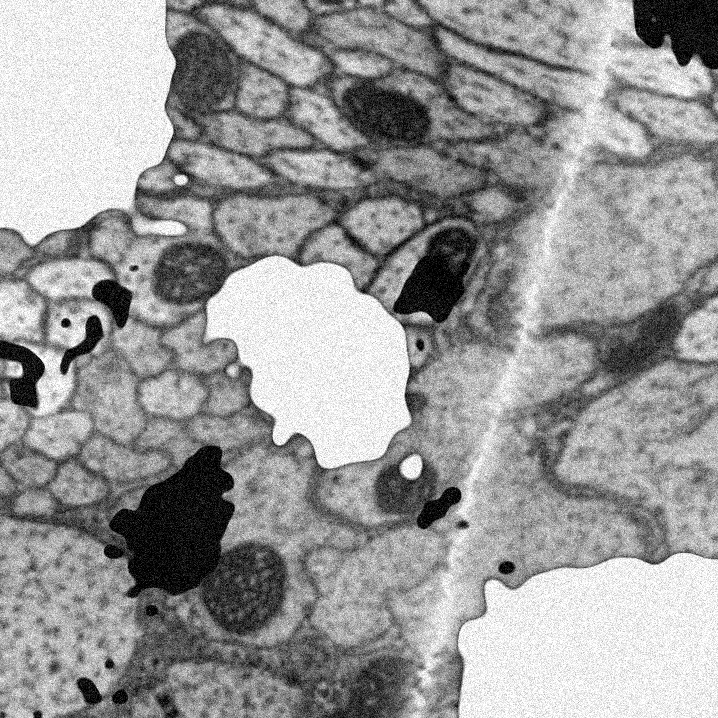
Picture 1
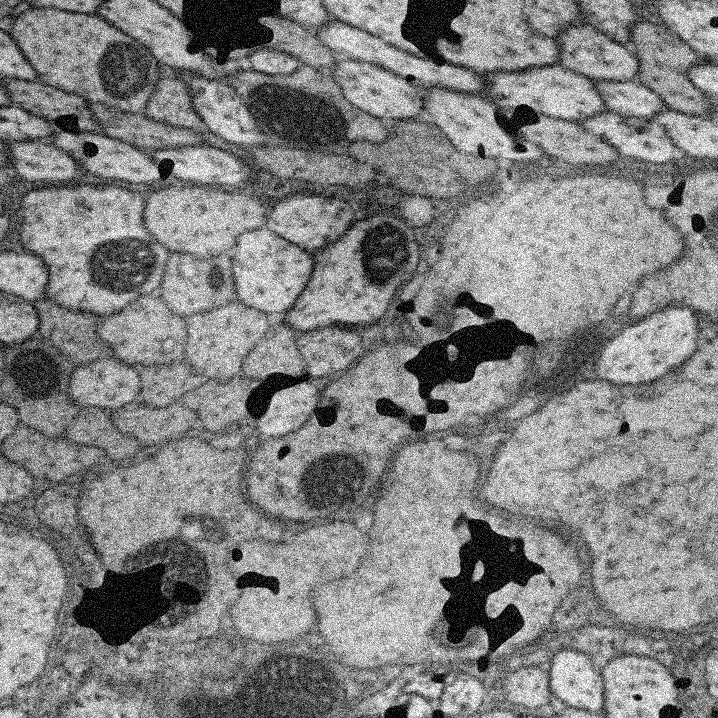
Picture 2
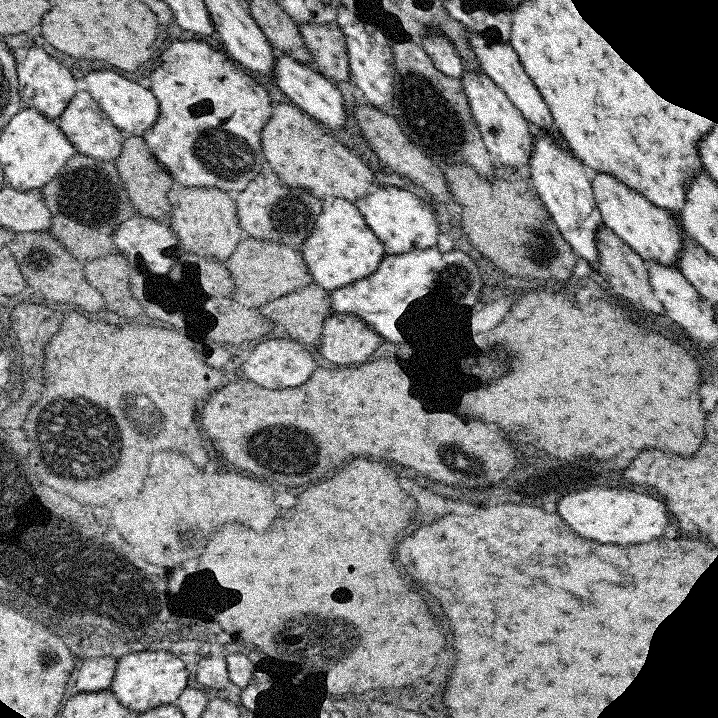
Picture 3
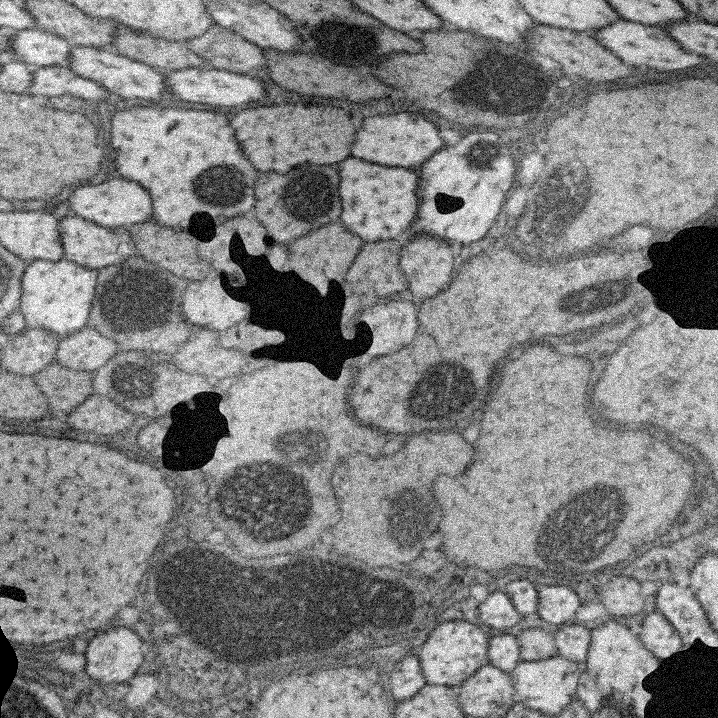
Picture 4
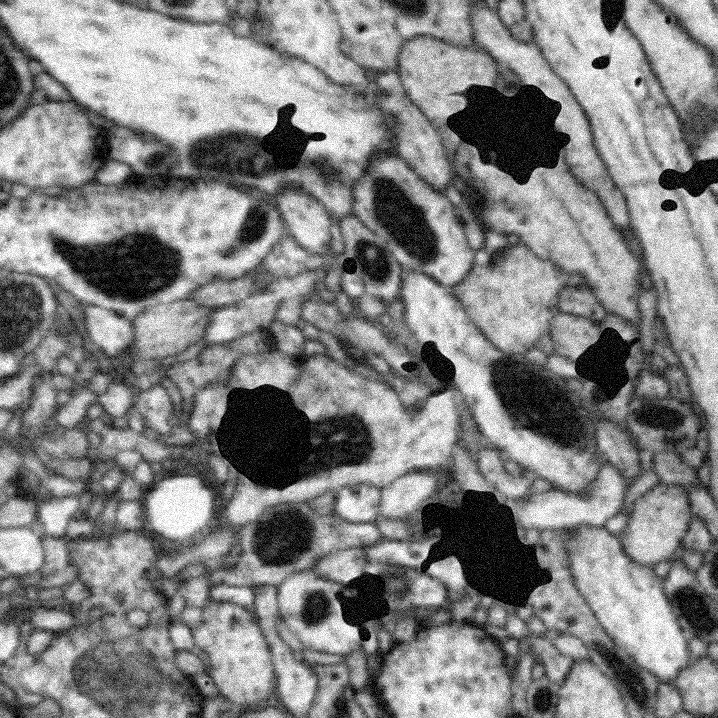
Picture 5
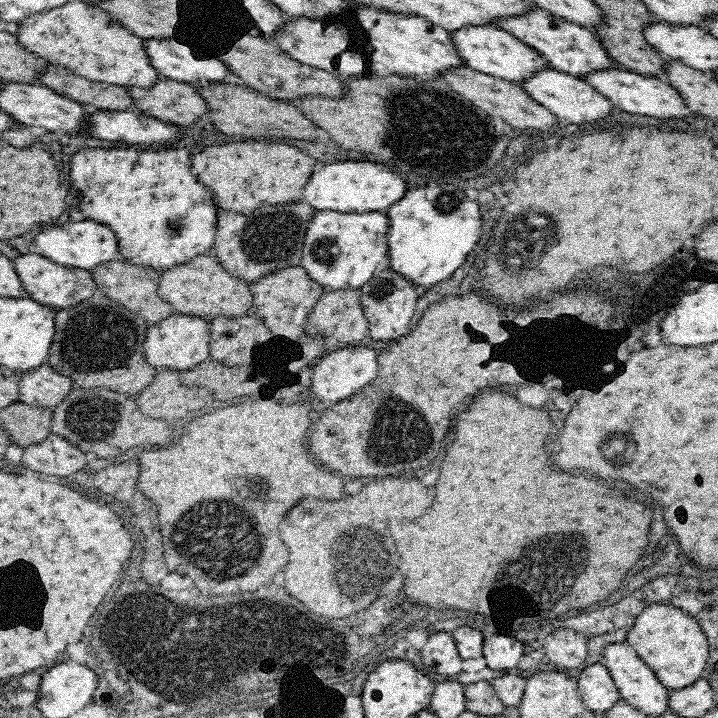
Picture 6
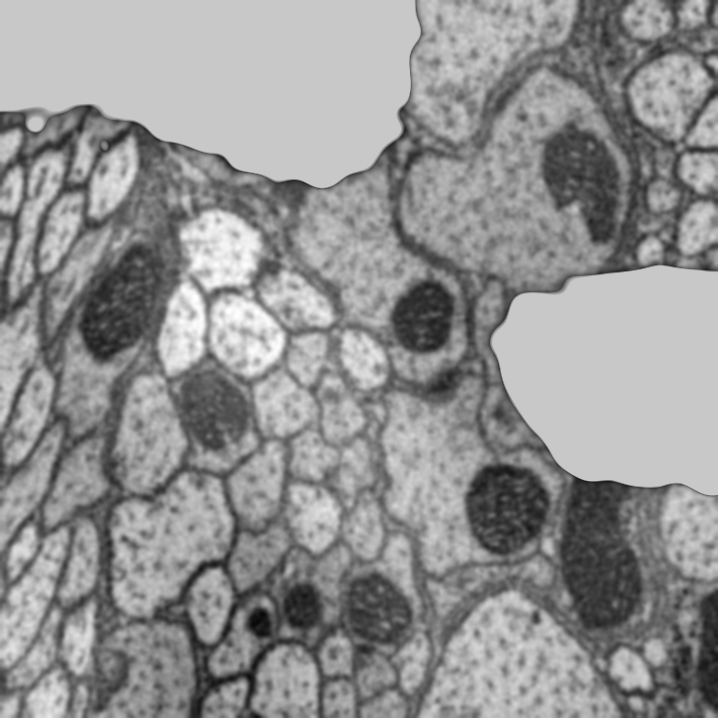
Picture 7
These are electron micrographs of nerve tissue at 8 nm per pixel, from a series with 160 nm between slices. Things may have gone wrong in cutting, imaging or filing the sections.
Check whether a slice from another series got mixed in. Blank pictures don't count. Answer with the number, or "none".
5

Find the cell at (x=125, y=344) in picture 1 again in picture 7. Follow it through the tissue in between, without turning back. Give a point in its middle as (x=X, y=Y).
(x=256, y=556)

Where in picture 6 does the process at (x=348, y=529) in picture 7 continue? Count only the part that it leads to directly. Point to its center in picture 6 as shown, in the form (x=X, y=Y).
(x=164, y=399)

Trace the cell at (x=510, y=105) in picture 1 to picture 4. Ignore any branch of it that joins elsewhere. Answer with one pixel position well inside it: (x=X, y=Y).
(x=390, y=0)

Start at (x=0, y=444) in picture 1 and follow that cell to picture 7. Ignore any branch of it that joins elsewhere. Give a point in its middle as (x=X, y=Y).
(x=339, y=704)

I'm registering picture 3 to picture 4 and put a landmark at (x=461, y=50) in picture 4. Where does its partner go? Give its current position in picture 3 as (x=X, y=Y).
(x=506, y=180)

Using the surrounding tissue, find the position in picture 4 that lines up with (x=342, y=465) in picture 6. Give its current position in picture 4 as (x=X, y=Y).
(x=393, y=415)

